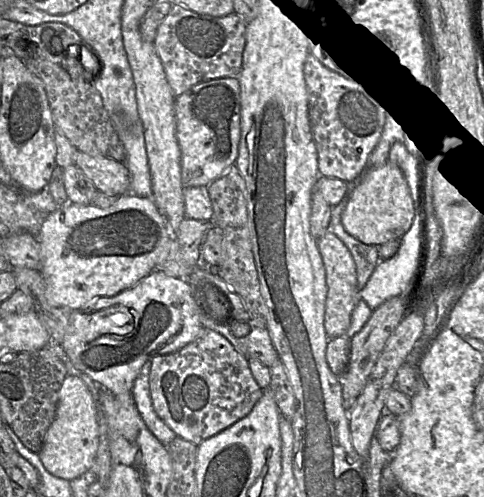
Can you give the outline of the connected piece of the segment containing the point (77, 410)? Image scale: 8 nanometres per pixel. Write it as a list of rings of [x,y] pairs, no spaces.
[[[68,374],[58,394],[56,415],[49,426],[39,457],[53,476],[71,481],[95,465],[99,445],[99,407],[94,395],[78,376]]]

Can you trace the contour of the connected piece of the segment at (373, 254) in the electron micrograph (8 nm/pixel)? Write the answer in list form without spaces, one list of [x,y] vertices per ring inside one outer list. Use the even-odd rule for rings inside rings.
[[[360,174],[352,182],[347,182],[346,196],[332,207],[329,231],[334,233],[349,249],[356,264],[357,281],[359,289],[363,289],[380,261],[378,246],[365,244],[350,235],[344,228],[341,217],[354,189],[364,179]]]

